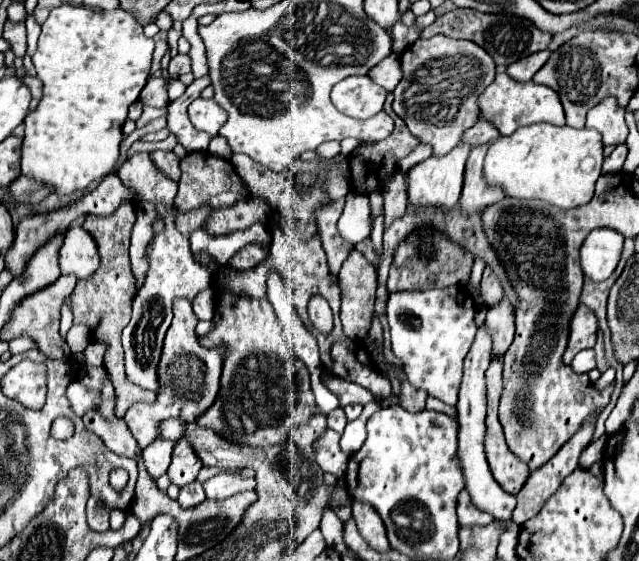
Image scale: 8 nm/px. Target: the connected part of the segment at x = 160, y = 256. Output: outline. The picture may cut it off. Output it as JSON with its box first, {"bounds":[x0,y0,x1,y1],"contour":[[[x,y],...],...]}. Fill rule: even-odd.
{"bounds":[121,207,215,391],"contour":[[[159,207],[159,213],[163,217],[165,231],[155,235],[145,249],[149,269],[147,269],[143,287],[139,289],[139,293],[133,299],[133,317],[121,333],[121,343],[125,349],[127,377],[133,383],[137,383],[139,387],[145,387],[151,391],[157,391],[157,361],[161,357],[161,345],[163,345],[165,331],[169,329],[169,323],[171,323],[173,299],[185,297],[185,299],[193,301],[201,291],[211,287],[215,281],[215,275],[211,273],[211,269],[195,259],[195,255],[189,247],[189,239],[183,237],[175,229],[173,213],[163,207]]]}

